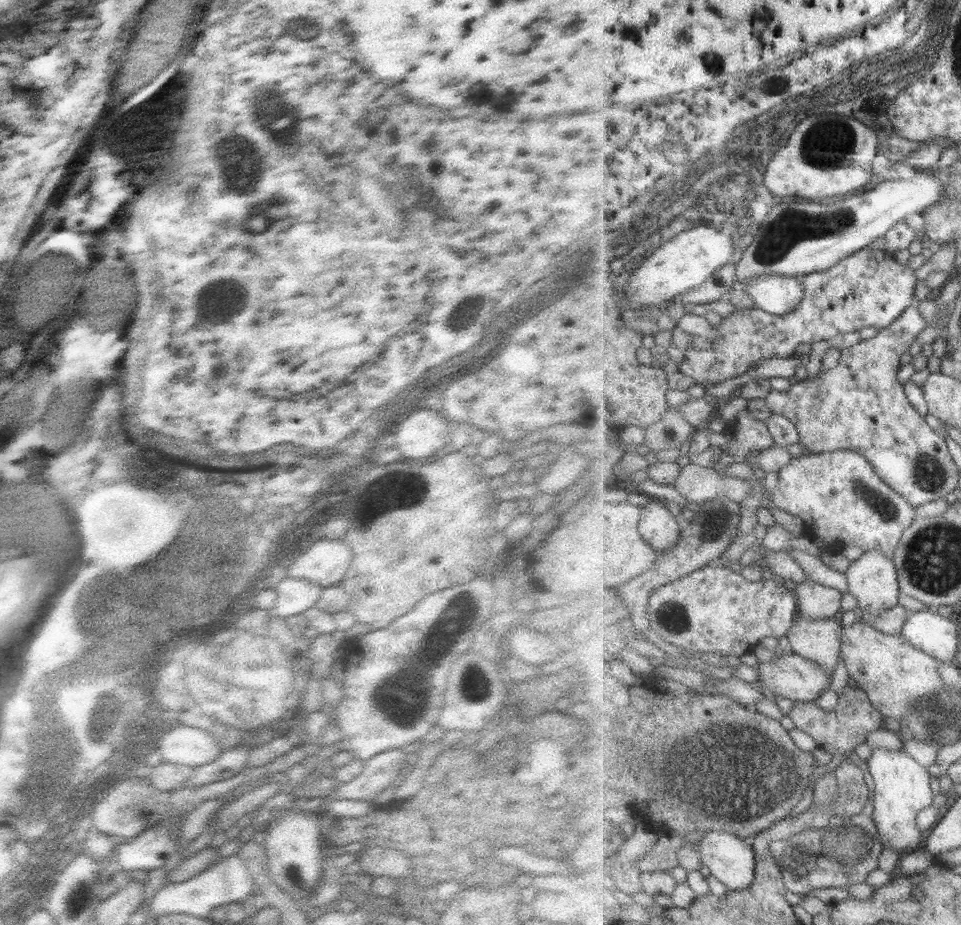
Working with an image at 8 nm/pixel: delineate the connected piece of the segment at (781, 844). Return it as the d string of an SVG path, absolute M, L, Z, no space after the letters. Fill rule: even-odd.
M872 794L872 800L864 814L855 817L836 816L836 818L827 826L821 829L810 829L772 843L772 852L779 859L780 866L783 867L785 882L790 892L805 895L818 889L826 888L846 888L846 885L867 882L870 872L880 868L880 856L884 852L884 841L880 838L880 833L875 821L875 800Z

